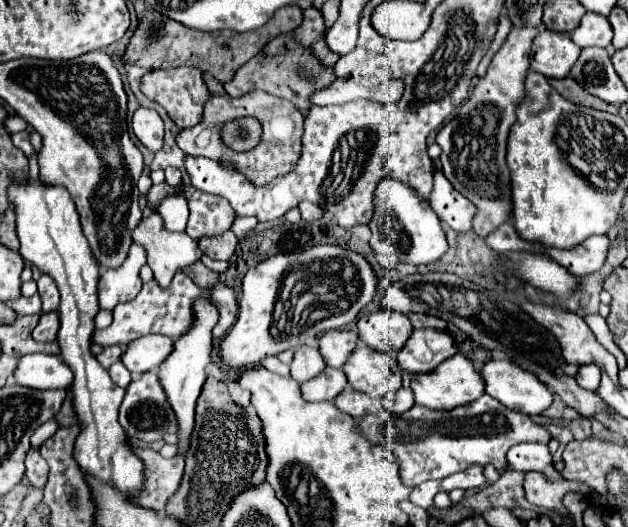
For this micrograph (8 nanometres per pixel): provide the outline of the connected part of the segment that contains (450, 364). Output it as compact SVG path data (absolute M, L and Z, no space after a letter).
M461 353L449 357L447 361L443 361L439 365L439 369L435 369L433 373L425 373L425 375L413 375L411 379L411 391L415 395L415 403L429 407L429 409L441 409L441 411L449 411L461 405L467 405L471 401L475 401L477 397L481 397L485 393L485 383L479 375L479 371L473 367L473 363L463 357Z

